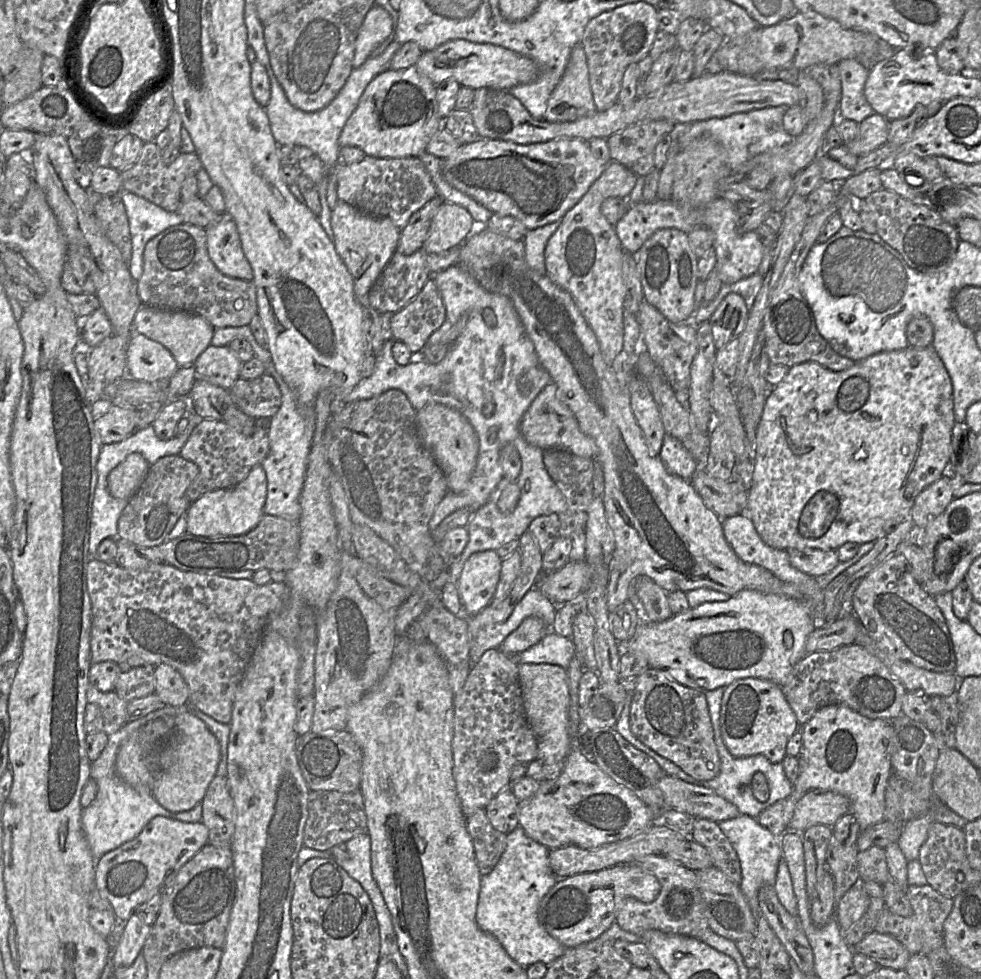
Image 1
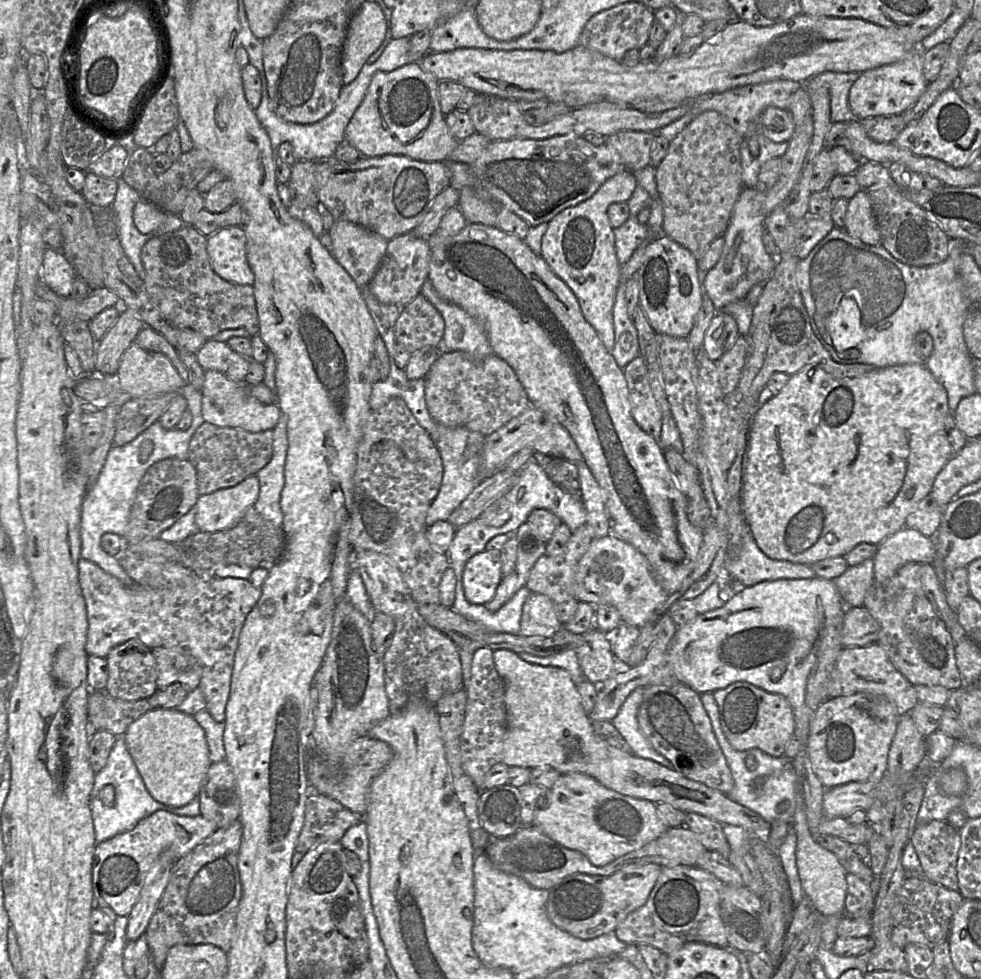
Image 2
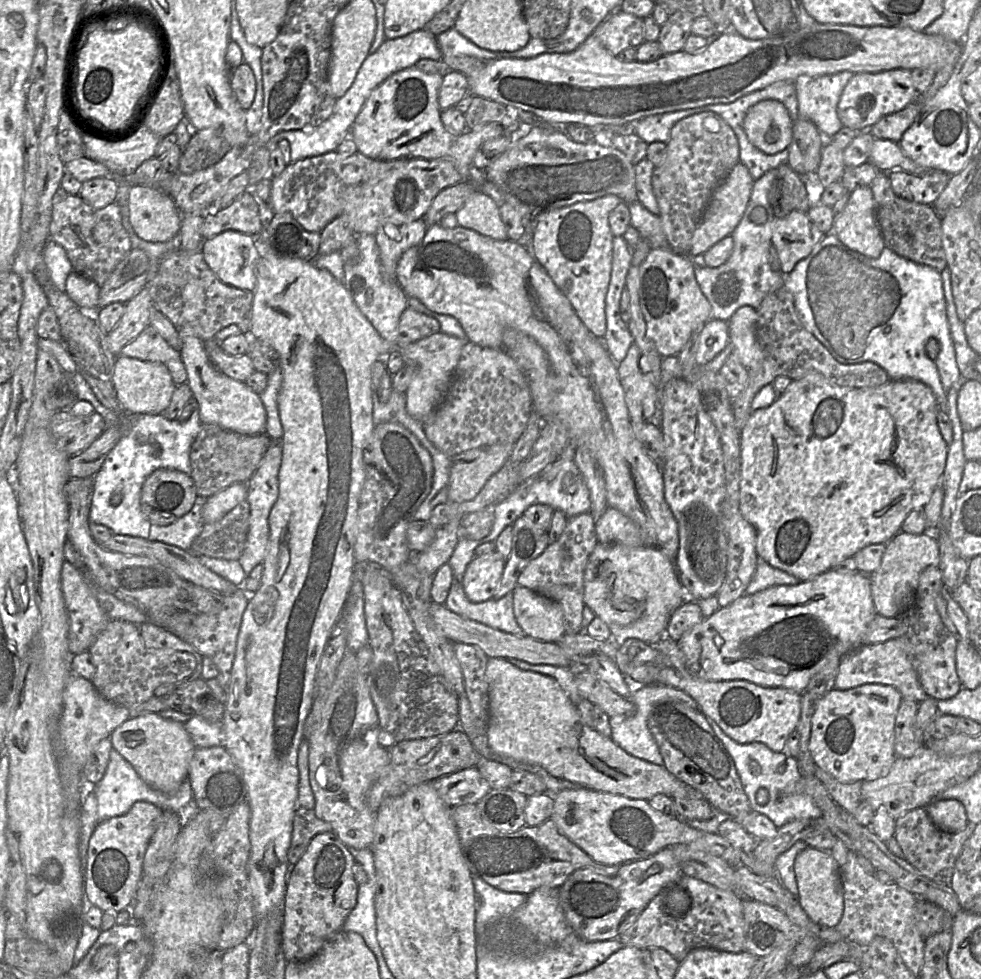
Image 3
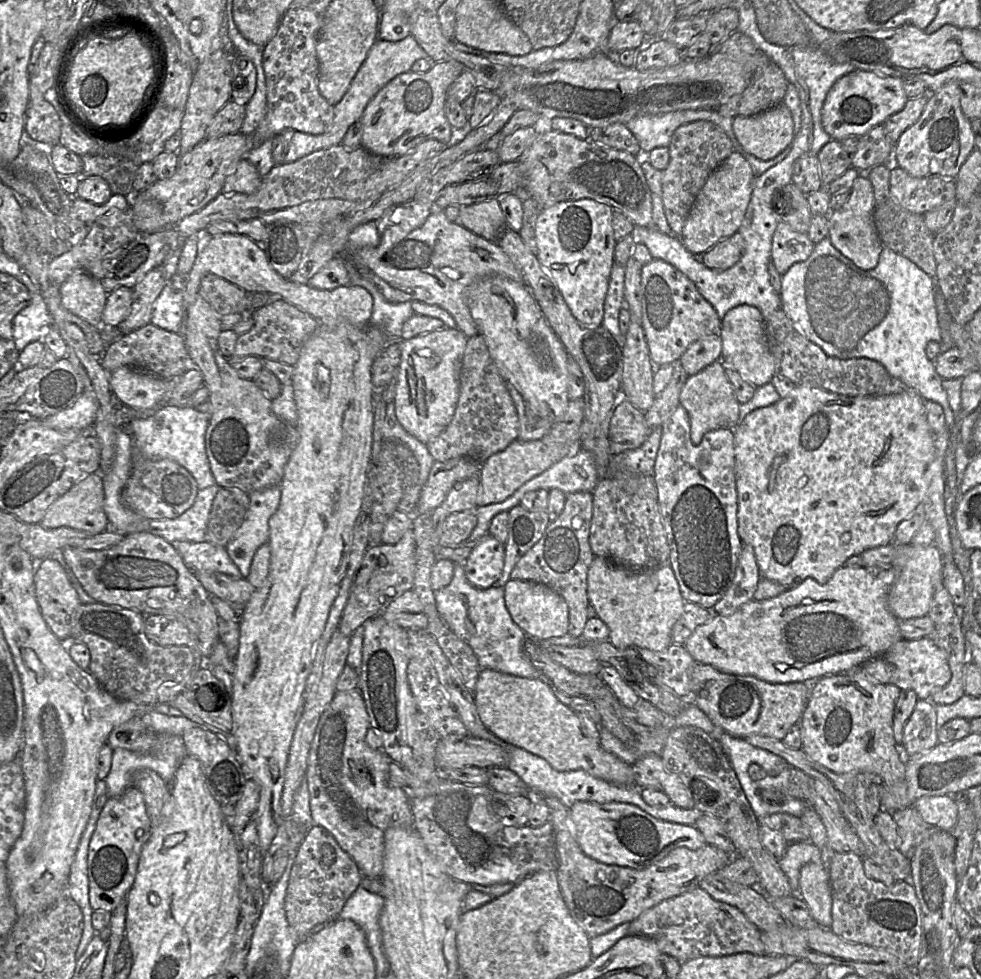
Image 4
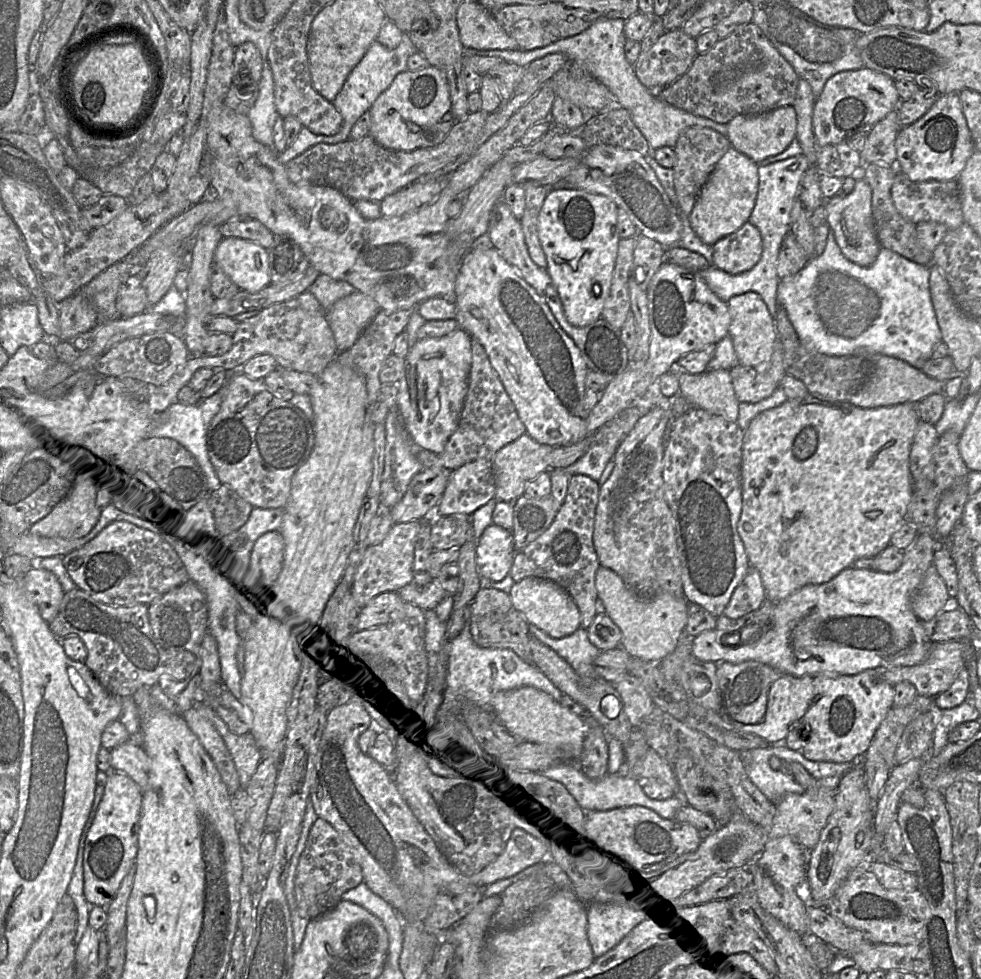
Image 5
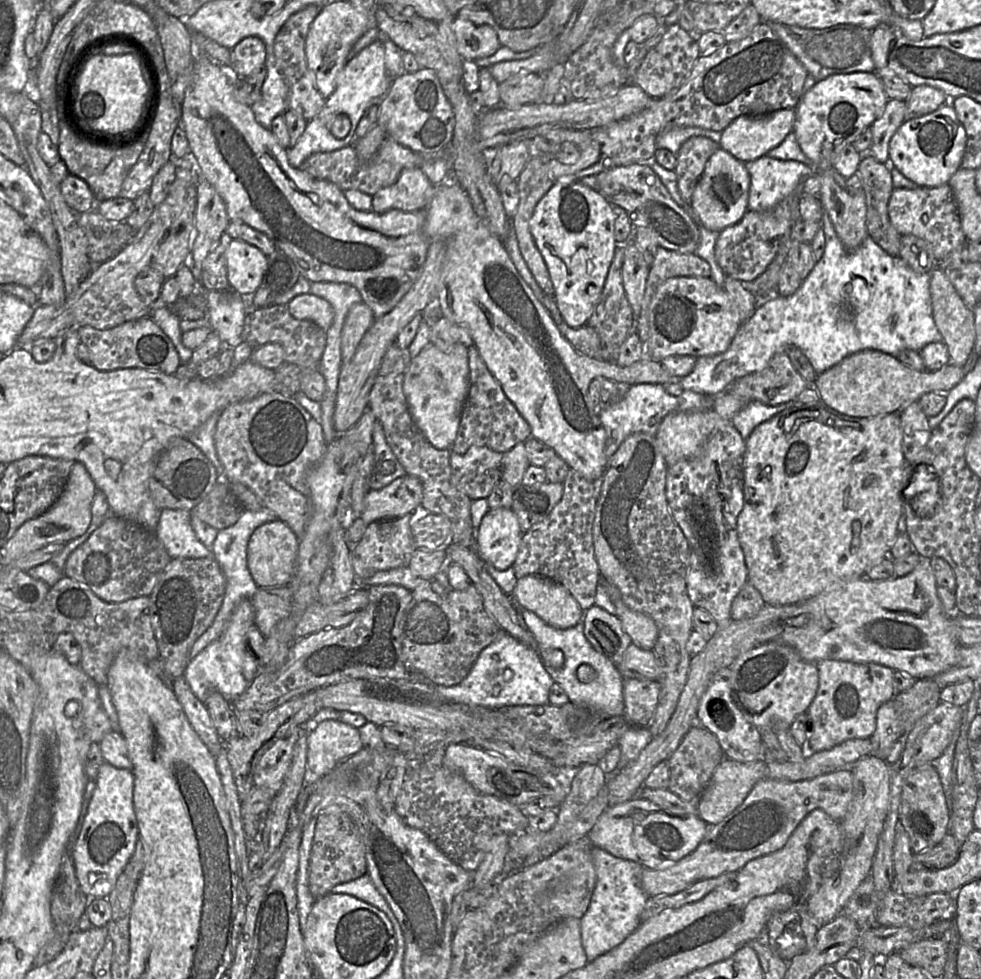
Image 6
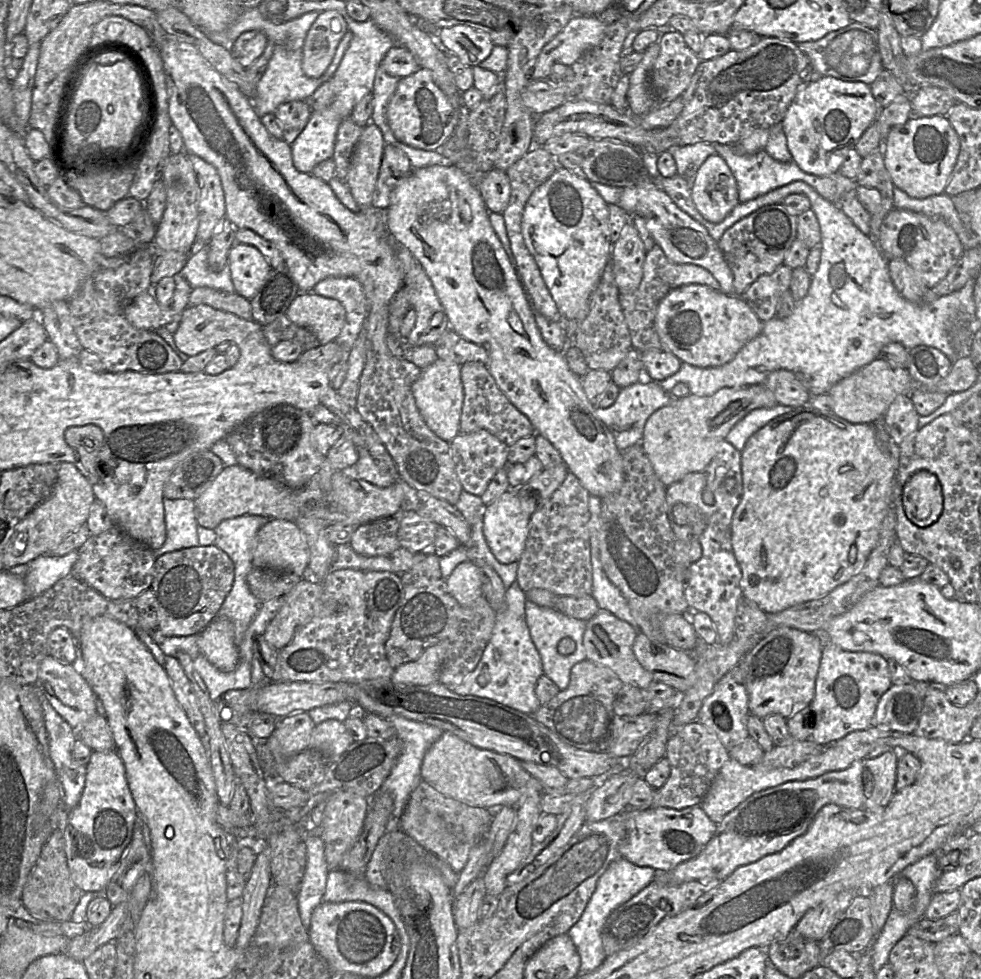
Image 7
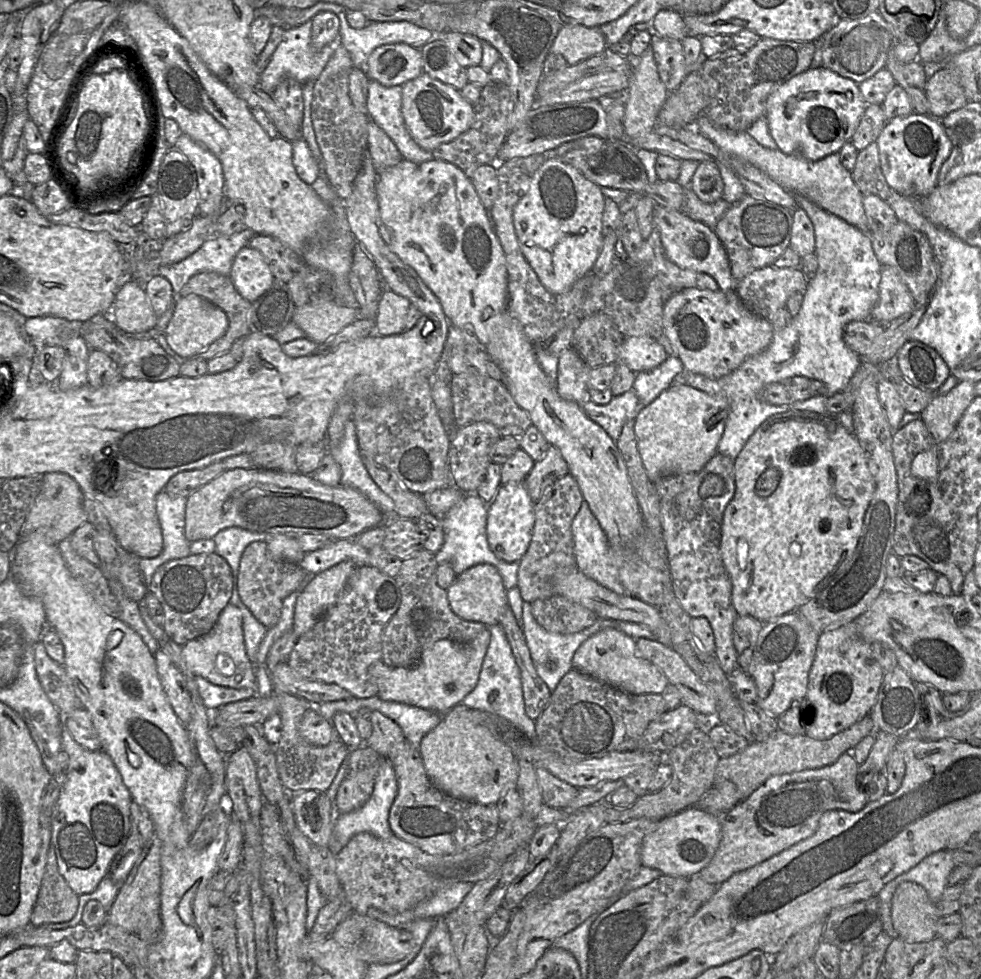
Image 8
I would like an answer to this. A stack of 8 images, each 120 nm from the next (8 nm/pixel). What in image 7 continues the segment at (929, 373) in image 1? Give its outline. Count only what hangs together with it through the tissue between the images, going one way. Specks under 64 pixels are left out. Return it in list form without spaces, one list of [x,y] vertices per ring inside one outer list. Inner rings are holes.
[[[809,404],[774,418],[755,432],[741,451],[743,493],[732,520],[732,546],[742,571],[743,597],[755,602],[766,614],[775,614],[791,606],[819,599],[858,574],[877,543],[881,523],[892,502],[898,463],[898,445],[891,438],[890,450],[884,451],[878,444],[873,424],[851,423],[833,411],[821,411]]]

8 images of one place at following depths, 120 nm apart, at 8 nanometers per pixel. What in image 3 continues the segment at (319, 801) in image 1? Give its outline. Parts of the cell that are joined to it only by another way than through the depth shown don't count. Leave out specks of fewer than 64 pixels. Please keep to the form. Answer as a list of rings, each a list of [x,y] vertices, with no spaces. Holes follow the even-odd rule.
[[[297,806],[293,817],[291,843],[287,853],[288,862],[296,864],[316,834],[331,830],[330,823],[319,819],[313,809]]]

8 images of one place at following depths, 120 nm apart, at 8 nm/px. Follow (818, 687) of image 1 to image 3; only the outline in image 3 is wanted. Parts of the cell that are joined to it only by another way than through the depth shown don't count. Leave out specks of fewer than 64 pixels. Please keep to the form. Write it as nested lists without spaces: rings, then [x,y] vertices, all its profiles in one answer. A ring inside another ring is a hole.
[[[894,638],[875,644],[862,644],[841,658],[835,679],[835,689],[848,690],[872,683],[893,686],[901,693],[902,699],[913,700],[918,704],[928,697],[913,666],[910,646],[902,638]]]

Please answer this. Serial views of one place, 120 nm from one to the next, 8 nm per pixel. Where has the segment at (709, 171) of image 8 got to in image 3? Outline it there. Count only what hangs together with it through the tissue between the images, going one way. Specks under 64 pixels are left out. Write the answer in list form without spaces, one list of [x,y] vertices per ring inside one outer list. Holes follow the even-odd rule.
[[[738,162],[714,191],[702,221],[694,232],[689,257],[704,255],[712,246],[733,233],[747,208],[753,185],[754,180],[749,170],[742,162]]]

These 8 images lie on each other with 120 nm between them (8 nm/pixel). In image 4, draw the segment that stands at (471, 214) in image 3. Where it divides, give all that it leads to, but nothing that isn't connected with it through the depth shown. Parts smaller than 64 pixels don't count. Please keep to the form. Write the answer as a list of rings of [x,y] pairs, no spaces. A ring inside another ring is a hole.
[[[497,198],[462,207],[455,223],[491,242],[505,230],[505,217]]]

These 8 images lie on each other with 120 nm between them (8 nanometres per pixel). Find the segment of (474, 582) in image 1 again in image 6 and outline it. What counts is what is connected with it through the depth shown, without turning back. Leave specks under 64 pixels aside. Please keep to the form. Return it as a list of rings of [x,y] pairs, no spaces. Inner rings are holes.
[[[512,508],[489,509],[475,534],[475,550],[486,565],[504,571],[513,566],[523,535]]]

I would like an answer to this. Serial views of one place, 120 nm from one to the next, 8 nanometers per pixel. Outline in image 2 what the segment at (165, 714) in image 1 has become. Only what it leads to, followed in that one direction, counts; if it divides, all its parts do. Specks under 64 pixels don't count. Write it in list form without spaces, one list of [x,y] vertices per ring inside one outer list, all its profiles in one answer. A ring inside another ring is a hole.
[[[118,736],[111,749],[111,752],[108,756],[105,766],[94,775],[94,782],[93,782],[92,791],[90,794],[90,811],[91,811],[92,820],[93,820],[96,845],[116,835],[132,830],[140,820],[151,815],[152,813],[158,810],[166,810],[168,812],[171,812],[176,815],[181,815],[181,816],[200,815],[199,796],[196,796],[190,803],[182,807],[171,807],[171,806],[167,806],[167,805],[157,802],[147,790],[144,784],[144,781],[126,747],[123,736]],[[106,785],[113,786],[114,791],[115,791],[114,801],[111,805],[105,804],[99,797],[99,792]]]

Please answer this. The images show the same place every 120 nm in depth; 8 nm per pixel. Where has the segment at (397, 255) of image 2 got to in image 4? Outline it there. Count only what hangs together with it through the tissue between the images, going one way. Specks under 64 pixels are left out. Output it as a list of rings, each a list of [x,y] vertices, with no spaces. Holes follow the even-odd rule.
[[[409,200],[387,211],[376,223],[379,236],[391,225],[398,225],[404,233],[409,233],[423,225],[433,209],[433,205]]]

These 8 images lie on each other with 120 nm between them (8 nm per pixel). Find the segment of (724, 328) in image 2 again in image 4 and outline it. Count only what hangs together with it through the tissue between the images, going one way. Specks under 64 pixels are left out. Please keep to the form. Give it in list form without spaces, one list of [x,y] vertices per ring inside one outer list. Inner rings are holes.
[[[711,335],[692,343],[681,355],[679,362],[688,376],[695,375],[722,357],[721,336]]]

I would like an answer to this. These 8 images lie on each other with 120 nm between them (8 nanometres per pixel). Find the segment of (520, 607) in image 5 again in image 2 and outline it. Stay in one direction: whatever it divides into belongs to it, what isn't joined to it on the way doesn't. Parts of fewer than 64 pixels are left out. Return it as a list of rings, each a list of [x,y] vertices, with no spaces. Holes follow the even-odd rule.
[[[531,593],[523,604],[519,635],[549,638],[562,628],[551,599],[542,594]]]

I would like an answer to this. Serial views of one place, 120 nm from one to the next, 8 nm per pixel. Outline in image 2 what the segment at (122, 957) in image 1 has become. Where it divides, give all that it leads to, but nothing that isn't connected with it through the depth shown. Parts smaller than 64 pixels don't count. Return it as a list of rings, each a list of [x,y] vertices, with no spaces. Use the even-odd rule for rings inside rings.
[[[158,860],[148,872],[140,896],[128,916],[127,941],[134,941],[145,934],[175,863]]]

